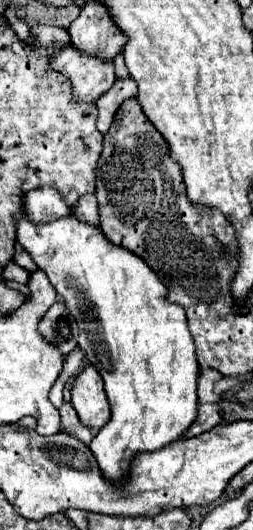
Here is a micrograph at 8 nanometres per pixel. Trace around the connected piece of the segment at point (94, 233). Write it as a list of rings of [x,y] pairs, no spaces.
[[[23,202],[24,209],[17,222],[17,242],[31,254],[33,262],[47,274],[47,278],[51,280],[53,288],[57,290],[57,294],[63,298],[63,302],[67,304],[69,312],[75,316],[77,324],[79,324],[79,346],[83,348],[83,352],[87,354],[87,360],[97,368],[97,372],[101,374],[103,382],[105,382],[105,392],[107,392],[107,400],[111,404],[111,420],[93,436],[89,448],[93,452],[93,456],[97,458],[97,464],[103,472],[103,478],[107,478],[111,484],[123,484],[129,476],[129,466],[133,462],[133,458],[139,454],[139,452],[149,452],[149,450],[159,450],[175,440],[179,440],[189,424],[195,422],[195,416],[197,416],[197,376],[199,376],[199,364],[197,364],[197,358],[195,358],[195,344],[191,340],[191,334],[189,334],[189,328],[187,328],[187,318],[185,318],[185,310],[173,302],[167,300],[167,288],[161,284],[161,280],[155,276],[155,272],[139,258],[135,256],[133,252],[125,250],[125,248],[119,248],[115,244],[111,244],[103,232],[99,228],[93,228],[77,218],[73,218],[71,214],[65,216],[65,218],[59,218],[55,222],[47,222],[47,224],[35,224],[27,218],[25,211],[25,203]]]

